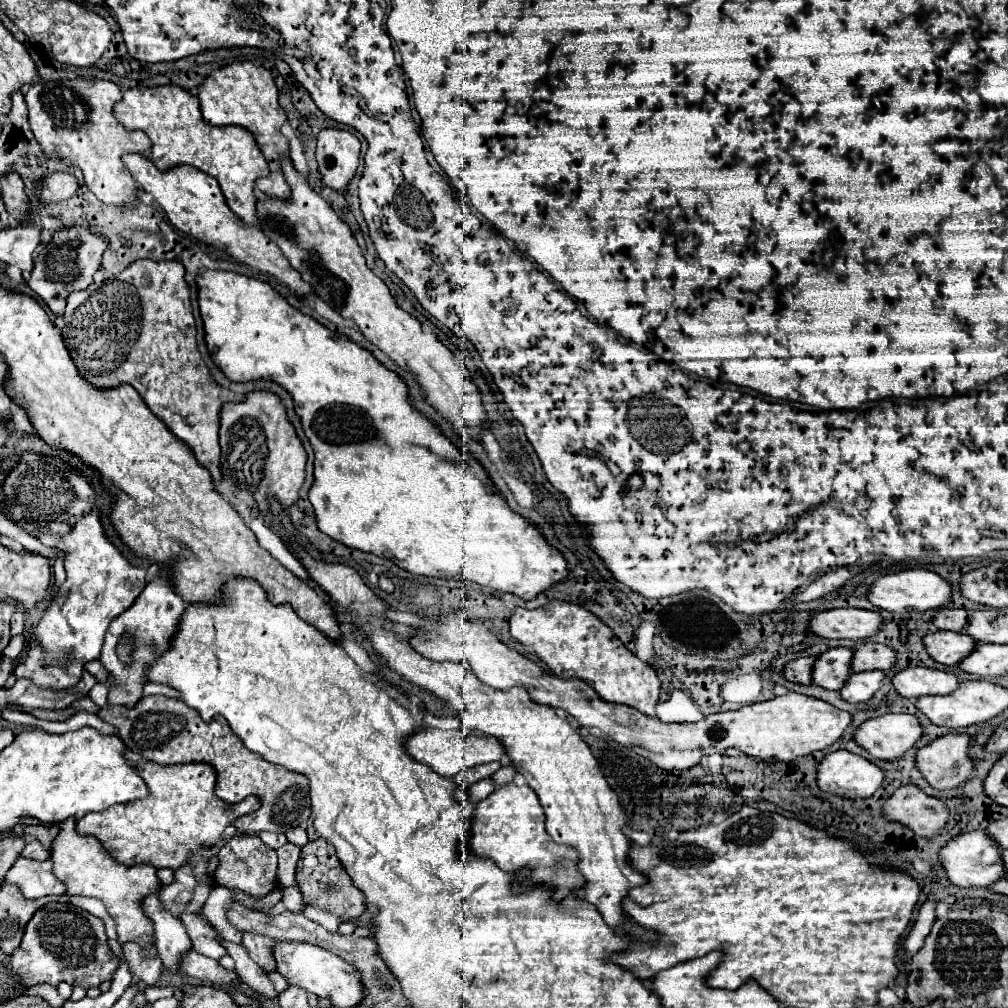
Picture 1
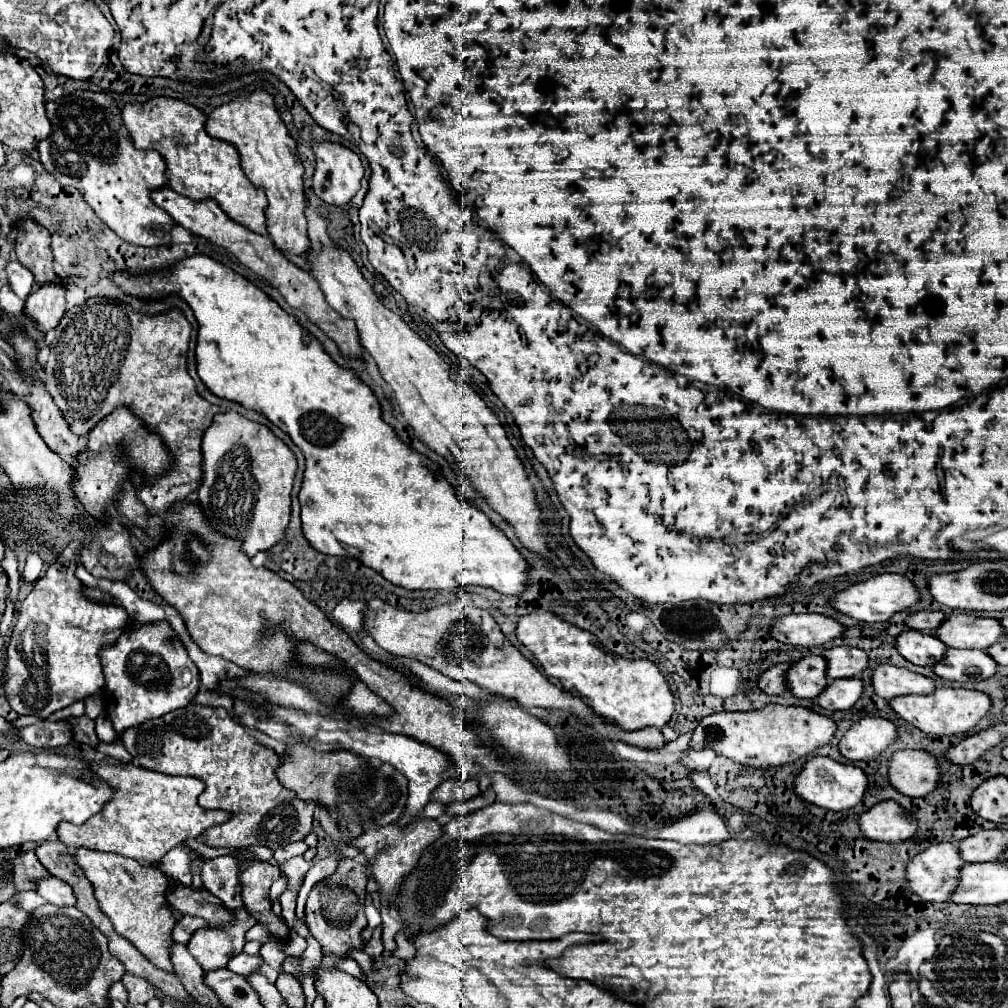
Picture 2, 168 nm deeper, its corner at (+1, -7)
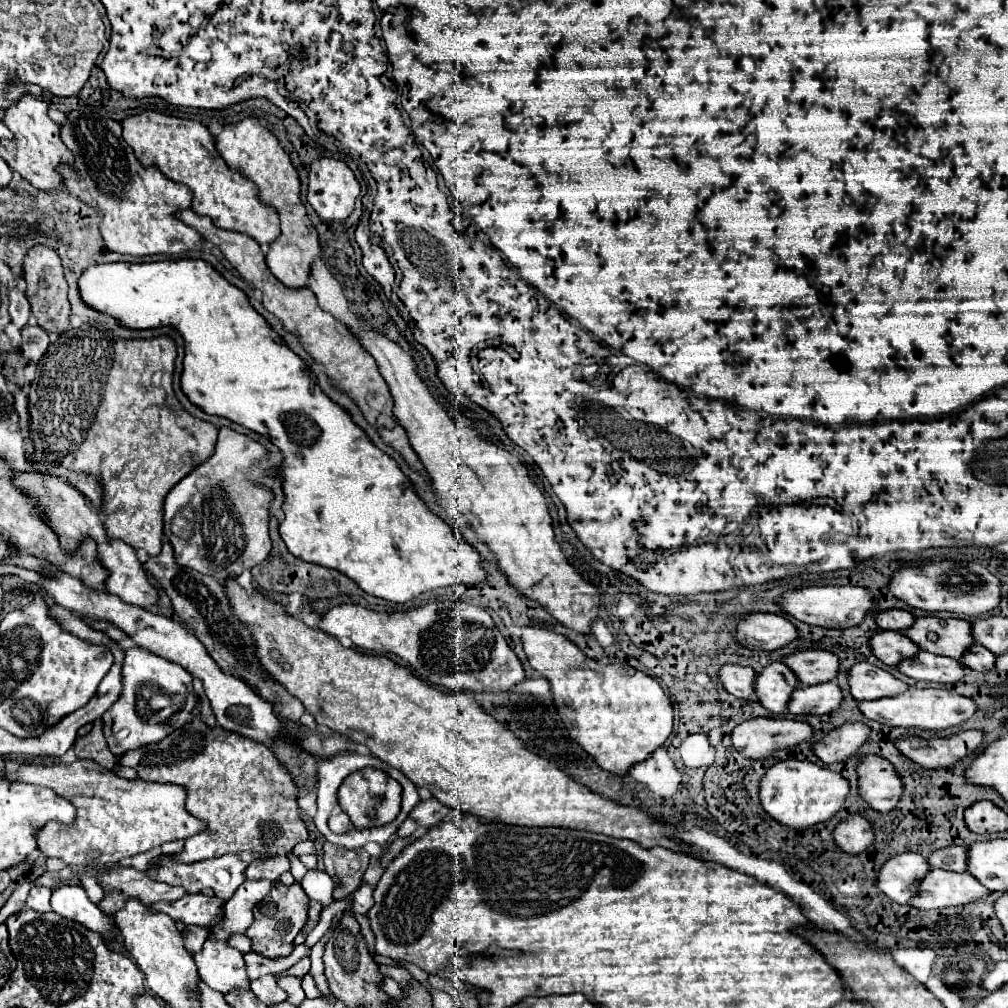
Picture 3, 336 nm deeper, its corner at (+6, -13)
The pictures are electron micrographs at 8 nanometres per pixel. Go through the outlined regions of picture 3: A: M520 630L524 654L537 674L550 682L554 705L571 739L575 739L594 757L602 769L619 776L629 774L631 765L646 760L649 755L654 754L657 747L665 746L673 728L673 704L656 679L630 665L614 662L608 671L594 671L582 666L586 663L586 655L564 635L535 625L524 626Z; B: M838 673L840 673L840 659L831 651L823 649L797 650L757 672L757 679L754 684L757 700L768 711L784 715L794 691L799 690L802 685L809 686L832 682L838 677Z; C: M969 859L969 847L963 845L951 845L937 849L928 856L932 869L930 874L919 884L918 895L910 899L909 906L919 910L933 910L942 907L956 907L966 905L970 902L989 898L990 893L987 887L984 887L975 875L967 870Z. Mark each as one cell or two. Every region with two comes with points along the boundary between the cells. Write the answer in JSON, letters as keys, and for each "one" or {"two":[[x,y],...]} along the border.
{"A":"one","B":{"two":[[780,660],[797,676],[802,684]]},"C":{"two":[[932,869],[943,868],[955,872],[967,870]]}}

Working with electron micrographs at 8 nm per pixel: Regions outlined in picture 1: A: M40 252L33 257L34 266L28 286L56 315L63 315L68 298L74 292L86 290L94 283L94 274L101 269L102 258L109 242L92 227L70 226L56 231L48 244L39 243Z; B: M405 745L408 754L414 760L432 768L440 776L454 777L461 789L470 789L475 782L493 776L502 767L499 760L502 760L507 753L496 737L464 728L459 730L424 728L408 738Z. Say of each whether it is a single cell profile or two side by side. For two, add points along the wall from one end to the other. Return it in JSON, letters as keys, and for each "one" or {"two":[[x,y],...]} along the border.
{"A":"one","B":{"two":[[498,761],[495,760],[468,767],[454,777]]}}

